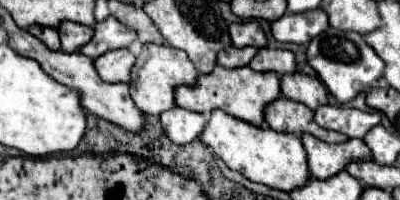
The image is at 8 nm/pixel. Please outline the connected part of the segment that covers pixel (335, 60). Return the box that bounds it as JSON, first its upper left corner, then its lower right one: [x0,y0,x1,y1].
[307,28,383,102]

